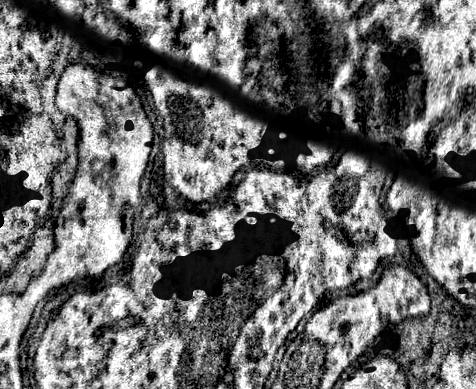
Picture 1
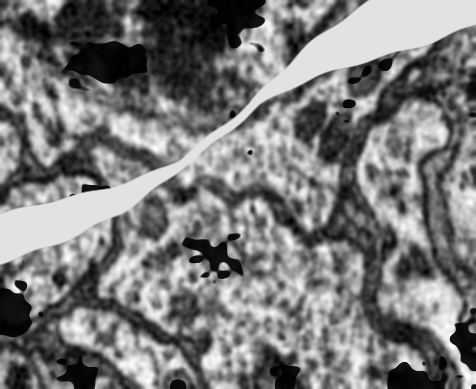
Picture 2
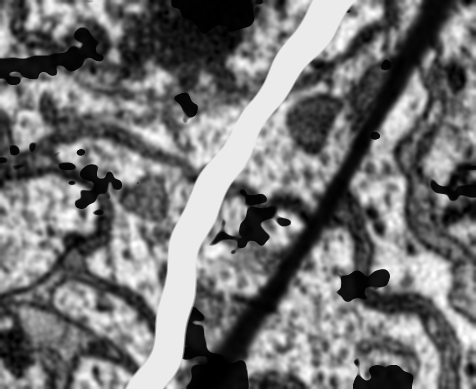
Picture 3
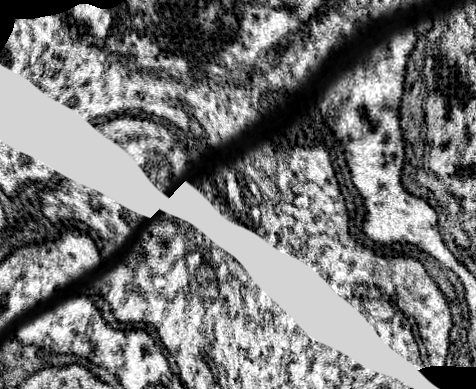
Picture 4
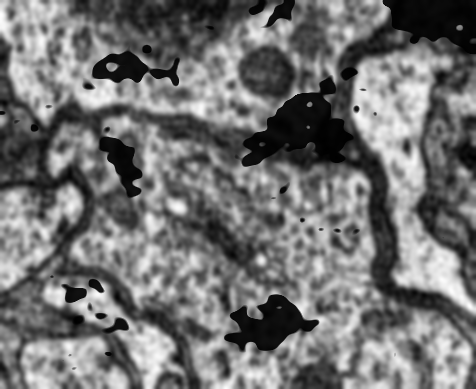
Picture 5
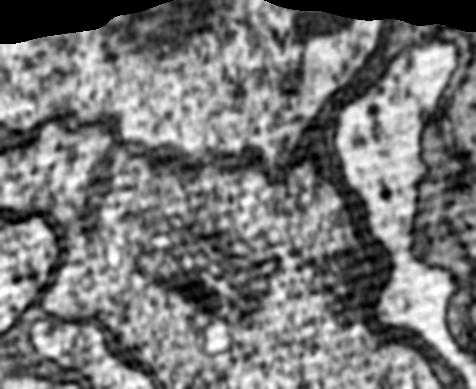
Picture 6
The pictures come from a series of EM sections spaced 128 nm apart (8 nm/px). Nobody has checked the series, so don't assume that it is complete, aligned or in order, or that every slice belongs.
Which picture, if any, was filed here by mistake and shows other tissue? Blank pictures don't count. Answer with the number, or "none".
none

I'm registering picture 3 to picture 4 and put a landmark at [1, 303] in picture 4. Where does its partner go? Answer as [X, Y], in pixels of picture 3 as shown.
[0, 234]

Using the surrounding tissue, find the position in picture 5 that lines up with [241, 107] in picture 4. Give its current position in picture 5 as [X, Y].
[221, 88]

